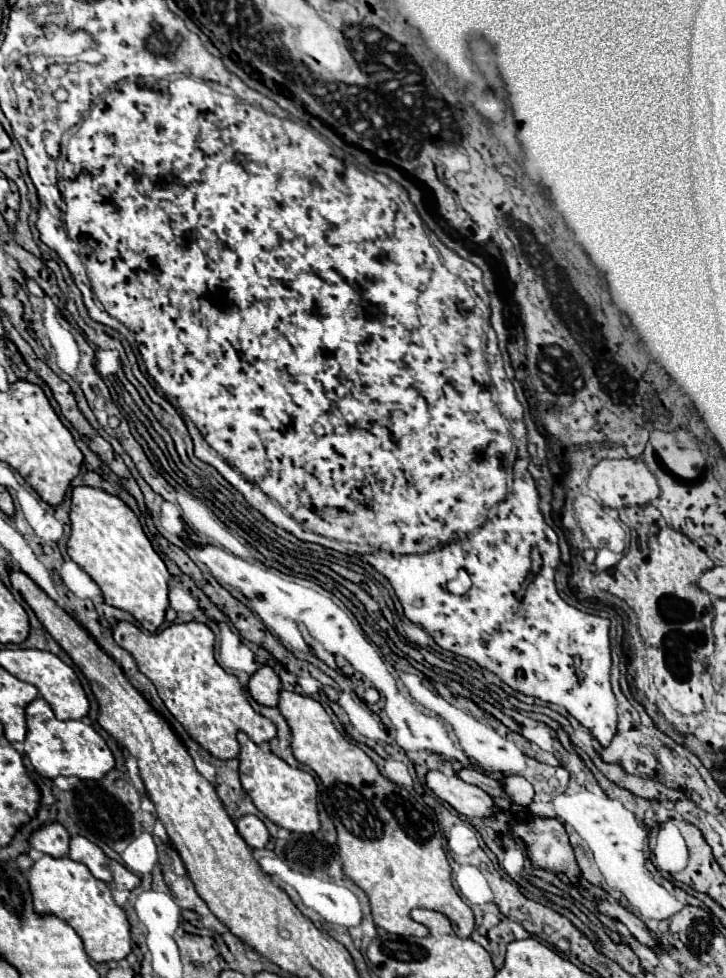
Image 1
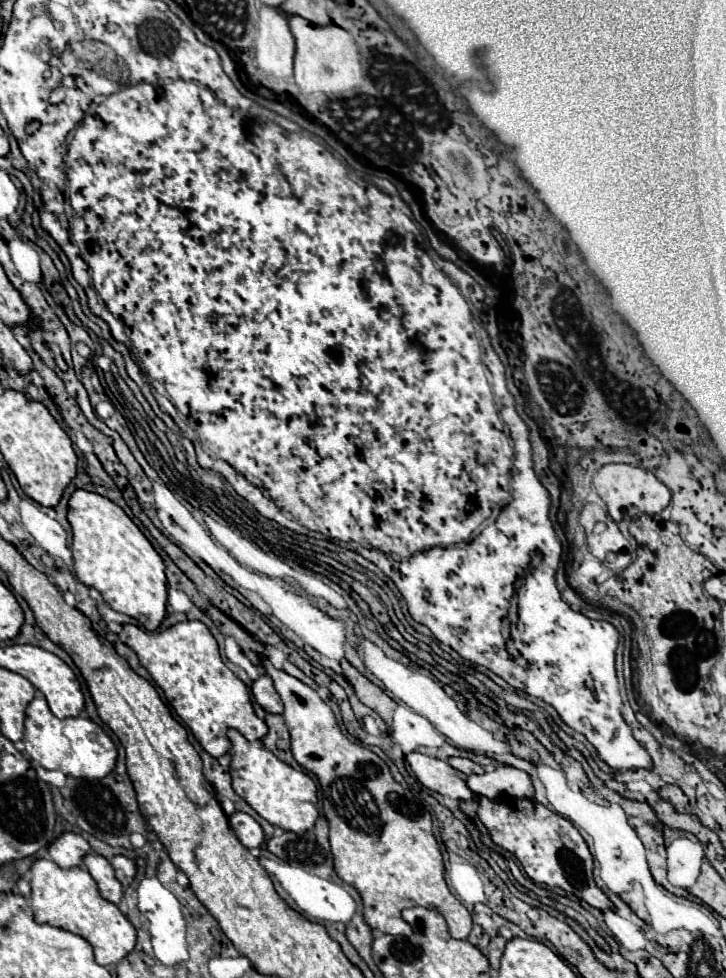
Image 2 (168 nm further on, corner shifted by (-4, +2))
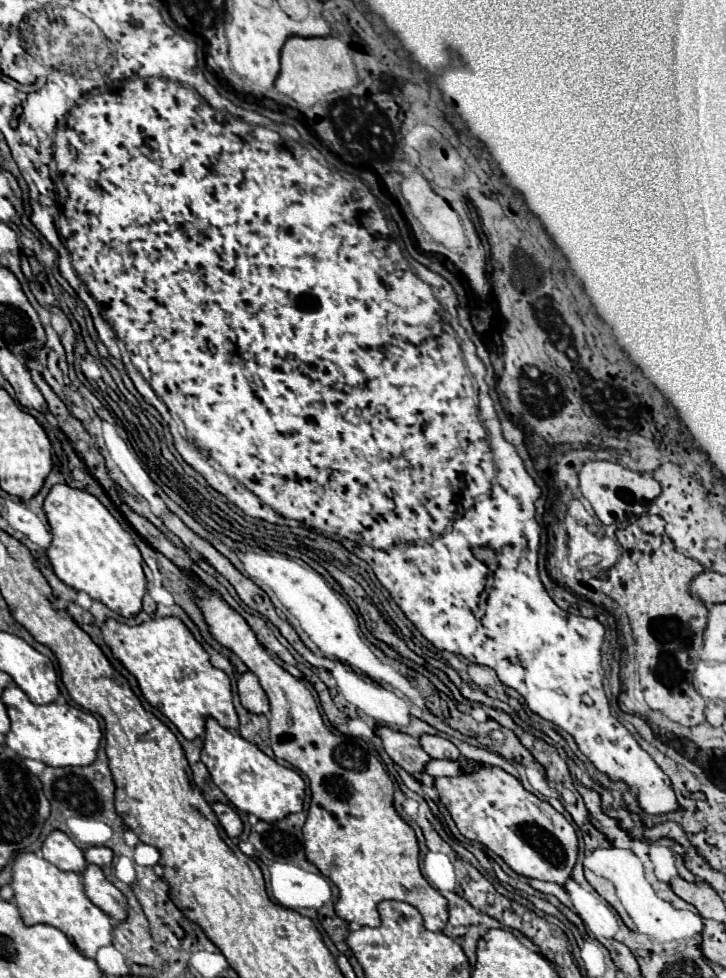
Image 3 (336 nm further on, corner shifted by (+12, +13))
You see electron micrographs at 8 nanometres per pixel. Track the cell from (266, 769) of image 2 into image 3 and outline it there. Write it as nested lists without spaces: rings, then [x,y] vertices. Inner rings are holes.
[[[214,718],[206,720],[206,742],[202,748],[202,762],[206,764],[214,784],[238,810],[246,814],[254,814],[264,822],[276,824],[288,814],[302,810],[306,784],[300,774],[292,768],[280,766],[276,760],[256,748],[256,744],[244,740],[234,730],[222,728]]]

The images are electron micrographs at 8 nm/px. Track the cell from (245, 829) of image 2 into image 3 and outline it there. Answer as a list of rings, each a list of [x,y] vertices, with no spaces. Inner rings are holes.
[[[214,802],[214,804],[212,804],[212,810],[216,812],[216,816],[218,816],[218,820],[220,820],[220,824],[222,824],[224,832],[226,832],[230,838],[240,836],[240,832],[242,832],[242,828],[244,828],[244,824],[242,824],[240,816],[236,814],[236,810],[234,810],[232,806],[222,804],[222,802]]]

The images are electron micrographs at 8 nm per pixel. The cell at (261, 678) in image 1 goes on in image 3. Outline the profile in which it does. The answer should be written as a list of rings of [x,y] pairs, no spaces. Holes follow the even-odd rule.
[[[244,672],[238,678],[238,694],[240,694],[240,702],[246,710],[250,710],[254,714],[266,714],[270,710],[268,696],[252,672]]]

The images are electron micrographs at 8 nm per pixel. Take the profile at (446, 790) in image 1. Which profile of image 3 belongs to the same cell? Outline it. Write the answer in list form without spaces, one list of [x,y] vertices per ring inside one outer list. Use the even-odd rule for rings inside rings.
[[[386,726],[380,728],[380,738],[384,742],[384,750],[388,752],[388,756],[412,776],[422,774],[424,764],[428,764],[428,760],[432,760],[420,748],[418,738],[412,738],[412,736],[402,734],[402,732],[394,732],[394,730],[386,728]]]

